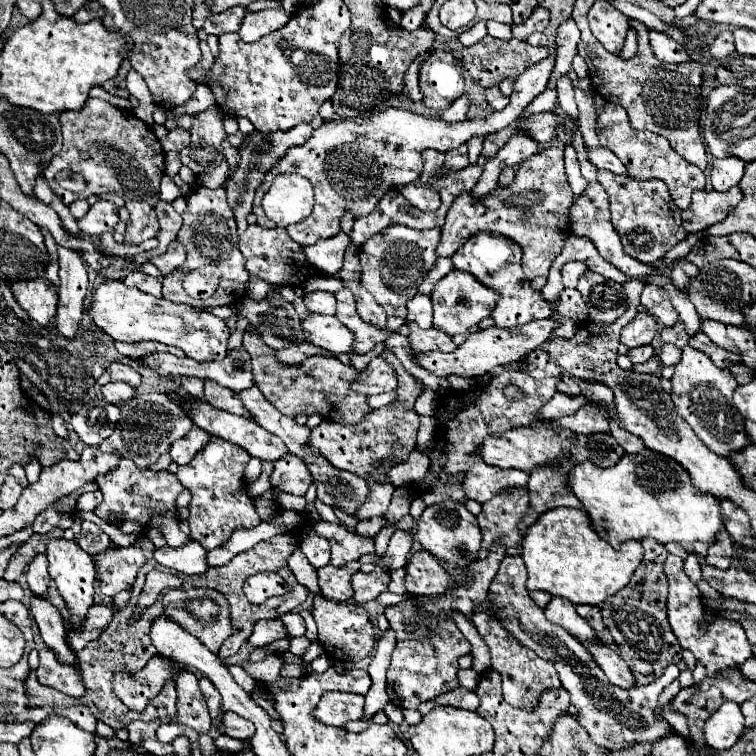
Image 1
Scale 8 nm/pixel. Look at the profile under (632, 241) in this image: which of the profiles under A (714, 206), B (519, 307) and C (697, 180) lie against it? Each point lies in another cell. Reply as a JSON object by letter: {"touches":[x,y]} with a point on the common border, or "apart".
{"A":{"touches":[682,223]},"B":"apart","C":{"touches":[667,188]}}

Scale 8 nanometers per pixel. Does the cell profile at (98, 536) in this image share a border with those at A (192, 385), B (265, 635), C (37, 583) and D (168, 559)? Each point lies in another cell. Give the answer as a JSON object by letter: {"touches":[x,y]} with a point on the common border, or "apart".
{"A":"apart","B":"apart","C":"apart","D":"apart"}

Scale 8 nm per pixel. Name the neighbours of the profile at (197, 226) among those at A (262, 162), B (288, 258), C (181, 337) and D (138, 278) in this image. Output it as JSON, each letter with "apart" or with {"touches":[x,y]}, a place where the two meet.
{"A":{"touches":[231,209]},"B":{"touches":[243,255]},"C":{"touches":[178,302]},"D":{"touches":[161,288]}}

